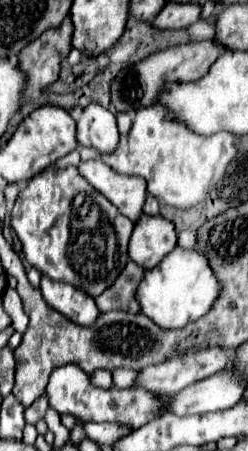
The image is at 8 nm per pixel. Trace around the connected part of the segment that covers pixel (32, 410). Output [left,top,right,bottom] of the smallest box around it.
[24,394,48,424]

